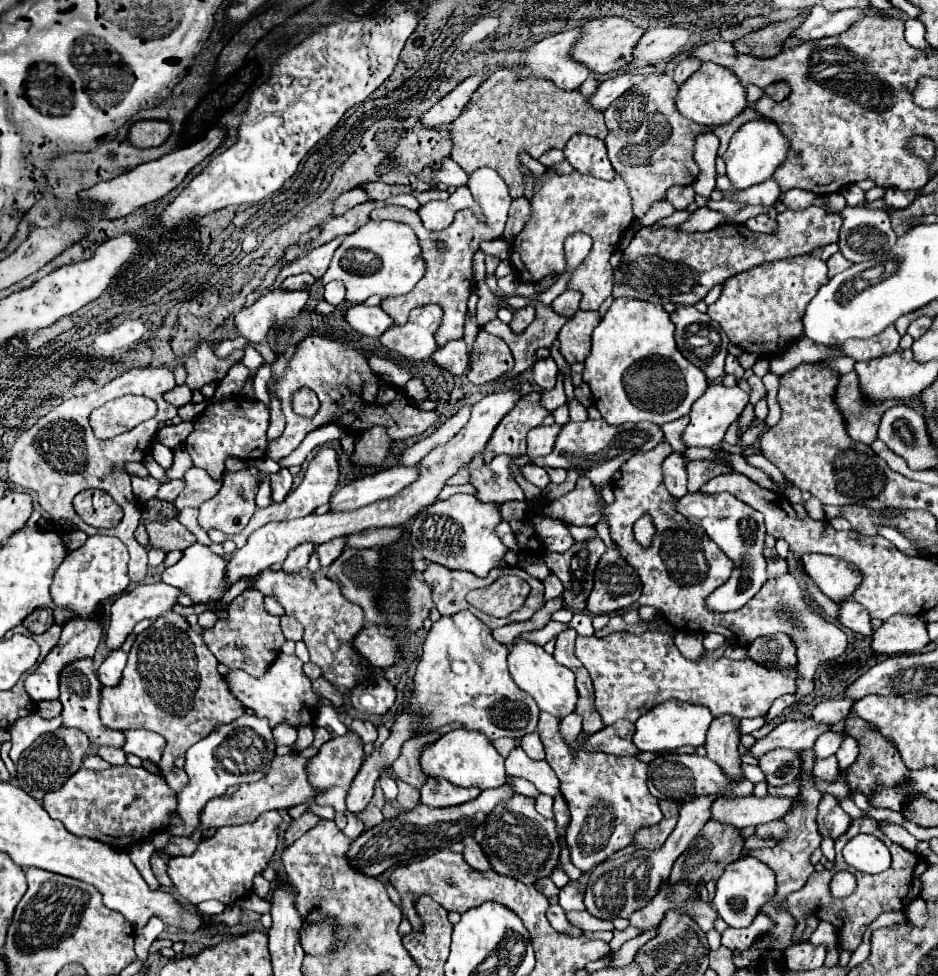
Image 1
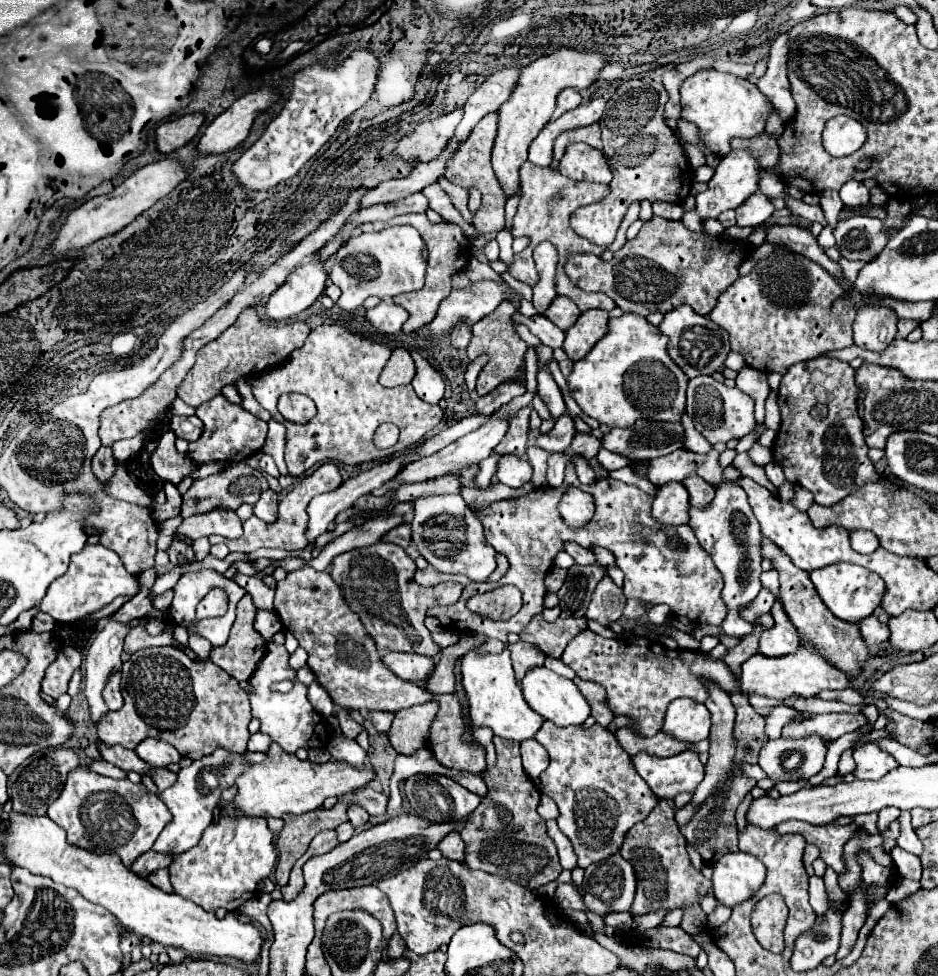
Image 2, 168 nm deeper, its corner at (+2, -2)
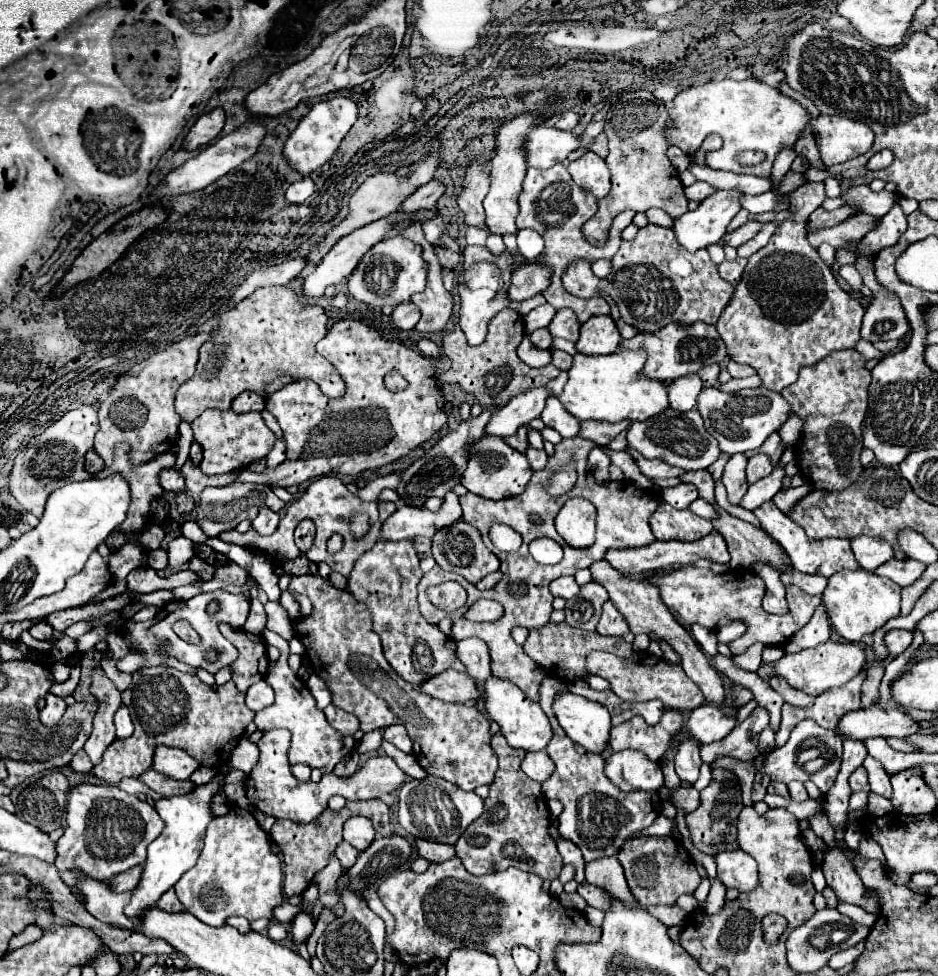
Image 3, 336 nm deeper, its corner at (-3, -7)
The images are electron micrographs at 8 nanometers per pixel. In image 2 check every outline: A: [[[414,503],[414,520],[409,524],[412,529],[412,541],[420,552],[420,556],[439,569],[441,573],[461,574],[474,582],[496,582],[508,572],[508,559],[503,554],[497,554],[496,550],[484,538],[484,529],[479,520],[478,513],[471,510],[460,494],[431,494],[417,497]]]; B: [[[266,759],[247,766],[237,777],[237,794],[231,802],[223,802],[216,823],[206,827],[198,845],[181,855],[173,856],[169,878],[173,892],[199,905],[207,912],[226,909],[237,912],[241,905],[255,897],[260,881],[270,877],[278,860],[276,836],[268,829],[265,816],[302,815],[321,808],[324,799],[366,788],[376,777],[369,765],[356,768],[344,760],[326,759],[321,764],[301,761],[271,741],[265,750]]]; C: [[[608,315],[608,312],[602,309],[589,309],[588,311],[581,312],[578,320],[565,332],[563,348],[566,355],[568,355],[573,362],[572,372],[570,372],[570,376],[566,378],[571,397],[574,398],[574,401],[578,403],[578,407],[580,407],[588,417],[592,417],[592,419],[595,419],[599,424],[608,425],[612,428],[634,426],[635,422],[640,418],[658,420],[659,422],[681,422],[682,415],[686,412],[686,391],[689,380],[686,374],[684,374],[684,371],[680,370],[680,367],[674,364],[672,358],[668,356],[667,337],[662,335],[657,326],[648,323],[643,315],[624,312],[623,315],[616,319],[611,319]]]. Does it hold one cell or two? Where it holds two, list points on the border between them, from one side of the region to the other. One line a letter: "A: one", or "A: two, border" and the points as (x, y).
A: two, border (497, 554), (496, 565), (487, 577), (487, 580)
B: two, border (221, 810), (224, 809), (231, 814), (239, 811), (249, 815), (264, 817)
C: two, border (611, 319), (608, 322), (608, 330), (605, 335), (586, 354), (573, 362)

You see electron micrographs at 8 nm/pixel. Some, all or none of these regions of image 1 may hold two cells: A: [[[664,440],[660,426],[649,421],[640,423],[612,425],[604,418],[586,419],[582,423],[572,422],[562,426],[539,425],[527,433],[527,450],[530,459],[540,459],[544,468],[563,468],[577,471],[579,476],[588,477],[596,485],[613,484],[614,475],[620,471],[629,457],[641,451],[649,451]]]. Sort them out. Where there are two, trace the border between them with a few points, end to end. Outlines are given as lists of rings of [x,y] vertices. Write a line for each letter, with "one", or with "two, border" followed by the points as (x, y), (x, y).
A: two, border (561, 426), (555, 436), (551, 451), (543, 456)

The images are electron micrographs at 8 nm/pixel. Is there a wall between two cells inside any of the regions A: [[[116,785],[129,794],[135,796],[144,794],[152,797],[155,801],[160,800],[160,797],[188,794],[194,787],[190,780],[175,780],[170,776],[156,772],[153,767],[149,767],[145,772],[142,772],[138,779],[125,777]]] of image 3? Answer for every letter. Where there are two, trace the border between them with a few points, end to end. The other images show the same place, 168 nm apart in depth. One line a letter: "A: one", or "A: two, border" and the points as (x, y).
A: two, border (137, 779), (149, 788), (160, 796)

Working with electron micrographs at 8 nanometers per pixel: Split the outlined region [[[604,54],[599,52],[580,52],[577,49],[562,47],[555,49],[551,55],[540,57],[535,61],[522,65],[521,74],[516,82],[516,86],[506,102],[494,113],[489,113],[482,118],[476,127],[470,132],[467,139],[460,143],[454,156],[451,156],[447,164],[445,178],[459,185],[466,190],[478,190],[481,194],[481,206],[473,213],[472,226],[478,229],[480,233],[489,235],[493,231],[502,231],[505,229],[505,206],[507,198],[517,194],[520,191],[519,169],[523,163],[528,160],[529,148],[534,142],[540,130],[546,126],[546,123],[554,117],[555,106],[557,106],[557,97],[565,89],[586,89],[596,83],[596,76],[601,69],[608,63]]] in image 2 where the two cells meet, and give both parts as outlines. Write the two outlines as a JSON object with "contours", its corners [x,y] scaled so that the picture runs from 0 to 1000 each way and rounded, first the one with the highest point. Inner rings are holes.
{"contours":[[[[599,48],[592,50],[587,56],[557,67],[555,76],[544,100],[528,114],[531,123],[523,168],[531,189],[538,196],[538,203],[545,203],[554,196],[552,175],[563,164],[566,147],[591,120],[595,96],[602,91],[618,92],[631,88],[635,85],[635,78],[648,63],[647,58],[639,53],[618,53],[615,50]]],[[[521,116],[518,120],[514,121],[507,130],[501,135],[498,142],[490,147],[484,160],[481,160],[477,168],[474,182],[489,190],[497,195],[510,195],[513,199],[513,211],[504,218],[503,232],[510,235],[512,239],[521,241],[526,237],[535,237],[538,235],[538,211],[541,203],[538,203],[538,196],[534,190],[531,189],[531,183],[527,177],[523,168],[525,152],[527,150],[527,141],[530,135],[530,116]]]]}

